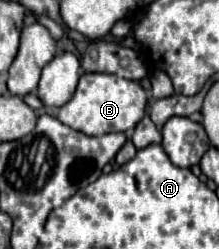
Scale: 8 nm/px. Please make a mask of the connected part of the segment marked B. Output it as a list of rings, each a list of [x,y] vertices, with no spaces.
[[[83,73],[73,97],[59,109],[57,119],[75,131],[81,131],[89,137],[99,137],[111,131],[133,129],[143,119],[145,105],[147,93],[139,83],[107,73]]]

